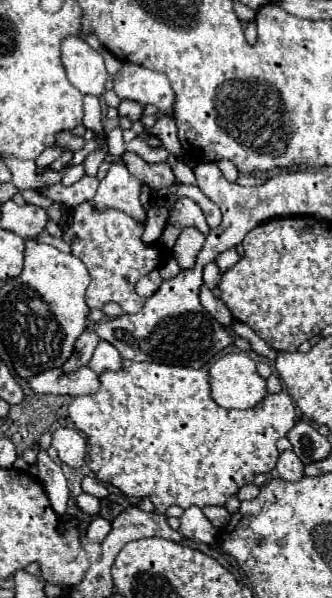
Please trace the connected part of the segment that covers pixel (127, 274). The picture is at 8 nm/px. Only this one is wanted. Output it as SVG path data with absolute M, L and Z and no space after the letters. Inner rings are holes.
M84 201L74 209L72 223L64 229L62 239L72 247L72 255L78 257L90 273L90 285L86 289L86 303L90 309L102 309L104 303L114 301L124 313L136 313L144 305L144 299L136 295L134 285L140 277L160 267L162 251L156 245L144 245L140 239L142 231L144 225L136 223L126 213L116 209L96 211L92 201Z

